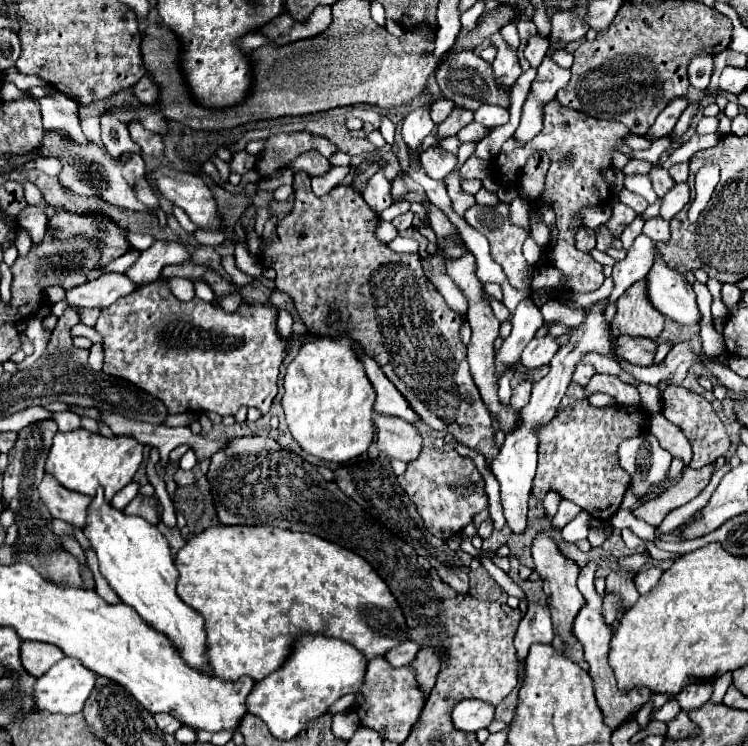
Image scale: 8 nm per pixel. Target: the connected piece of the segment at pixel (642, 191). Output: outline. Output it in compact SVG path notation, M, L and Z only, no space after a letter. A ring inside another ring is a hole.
M626 175L624 177L624 187L628 191L634 191L638 195L642 195L648 203L654 203L656 201L656 193L652 189L652 181L650 181L650 175Z

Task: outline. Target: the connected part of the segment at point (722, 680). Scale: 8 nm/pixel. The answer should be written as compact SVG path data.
M724 673L722 677L716 677L716 681L712 681L712 685L714 685L714 693L712 693L712 701L720 703L730 683L732 683L732 673Z

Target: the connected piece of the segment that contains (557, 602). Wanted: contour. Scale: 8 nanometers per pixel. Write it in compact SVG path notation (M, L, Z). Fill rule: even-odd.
M544 531L536 533L532 545L530 545L530 551L532 551L532 559L534 559L534 565L536 565L536 571L538 575L542 577L544 581L544 593L548 597L548 605L550 605L550 617L554 621L554 649L560 649L568 659L572 659L574 663L578 663L582 669L586 669L586 661L584 661L584 653L582 653L582 645L572 637L572 621L576 617L576 613L584 607L584 597L582 593L578 591L576 587L576 579L578 579L578 573L580 573L580 567L576 561L568 559L556 545L554 539L550 539Z

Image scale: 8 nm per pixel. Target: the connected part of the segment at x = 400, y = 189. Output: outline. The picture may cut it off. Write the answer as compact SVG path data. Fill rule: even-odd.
M402 171L394 177L392 181L392 189L390 189L390 197L392 201L400 201L406 197L406 183L404 183L404 177L402 177Z

